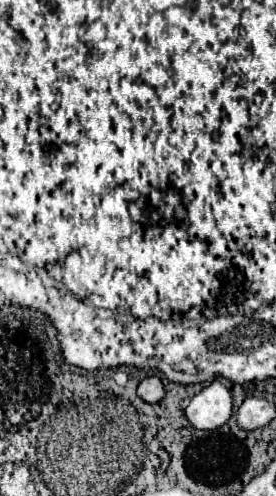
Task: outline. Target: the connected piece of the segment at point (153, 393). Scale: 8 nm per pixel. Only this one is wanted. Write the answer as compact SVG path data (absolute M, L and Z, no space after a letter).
M147 376L147 378L141 380L141 384L137 388L137 394L139 394L141 400L145 400L149 404L155 404L165 396L165 388L163 388L163 384L157 376Z

